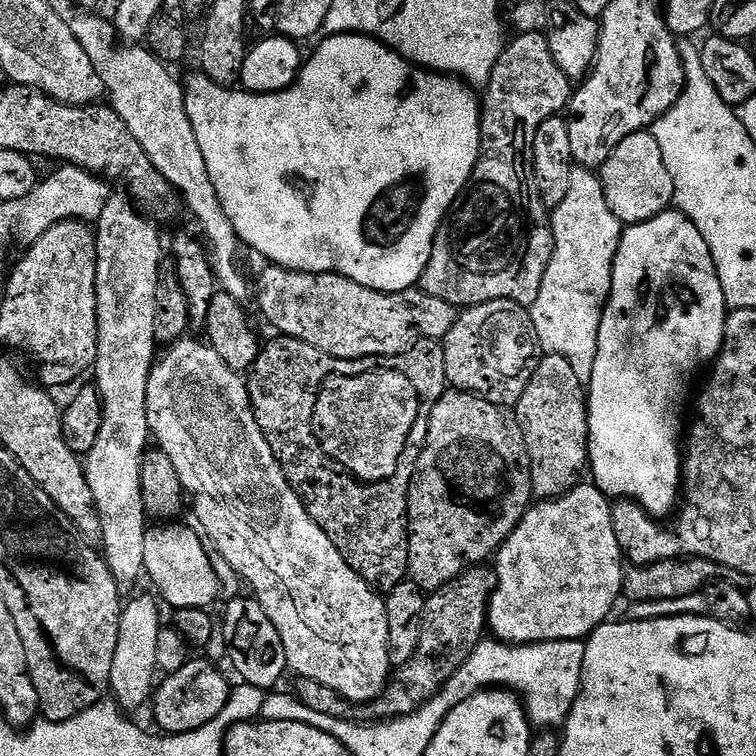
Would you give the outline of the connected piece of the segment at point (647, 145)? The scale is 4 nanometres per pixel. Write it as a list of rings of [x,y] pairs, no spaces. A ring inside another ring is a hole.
[[[651,131],[635,132],[622,138],[622,142],[618,142],[618,146],[612,149],[606,162],[600,165],[598,175],[602,195],[613,217],[619,223],[621,220],[621,225],[641,224],[650,218],[661,216],[663,212],[669,211],[673,203],[672,180],[664,168],[664,161],[660,158]]]

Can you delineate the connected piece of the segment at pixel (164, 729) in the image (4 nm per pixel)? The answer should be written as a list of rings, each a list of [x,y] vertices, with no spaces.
[[[189,659],[177,672],[165,675],[163,679],[159,681],[150,700],[152,716],[161,728],[157,728],[161,733],[175,734],[198,730],[227,709],[230,683],[228,684],[227,678],[208,660]]]

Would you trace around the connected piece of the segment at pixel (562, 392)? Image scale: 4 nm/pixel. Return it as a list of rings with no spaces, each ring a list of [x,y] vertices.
[[[545,355],[533,370],[532,380],[514,406],[514,412],[519,435],[520,432],[524,435],[524,448],[528,451],[535,499],[554,500],[565,496],[581,483],[580,471],[585,471],[588,450],[586,388],[578,374],[574,374],[574,366],[561,356]]]

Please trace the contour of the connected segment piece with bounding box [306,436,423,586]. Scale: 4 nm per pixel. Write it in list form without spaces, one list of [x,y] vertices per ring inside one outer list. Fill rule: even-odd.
[[[411,436],[407,440],[404,450],[398,458],[394,474],[388,480],[376,483],[361,483],[353,479],[343,471],[336,470],[333,476],[326,476],[322,472],[320,486],[308,488],[308,496],[312,505],[308,512],[314,512],[319,520],[326,524],[325,534],[334,542],[336,549],[342,554],[342,558],[356,571],[363,580],[373,586],[399,584],[405,579],[408,567],[408,490],[416,472],[416,462],[421,456],[423,439]]]

